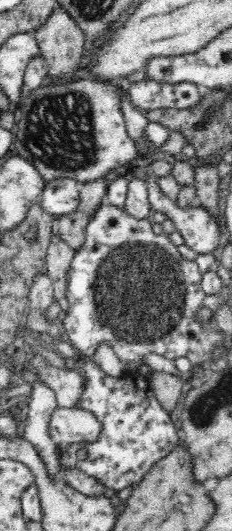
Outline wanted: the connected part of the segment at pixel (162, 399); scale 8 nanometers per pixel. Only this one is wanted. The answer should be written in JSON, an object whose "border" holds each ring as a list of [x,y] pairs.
{"border":[[[150,369],[148,377],[151,391],[155,393],[155,397],[162,407],[171,412],[183,397],[187,388],[186,379],[178,377],[176,374],[152,369]]]}

